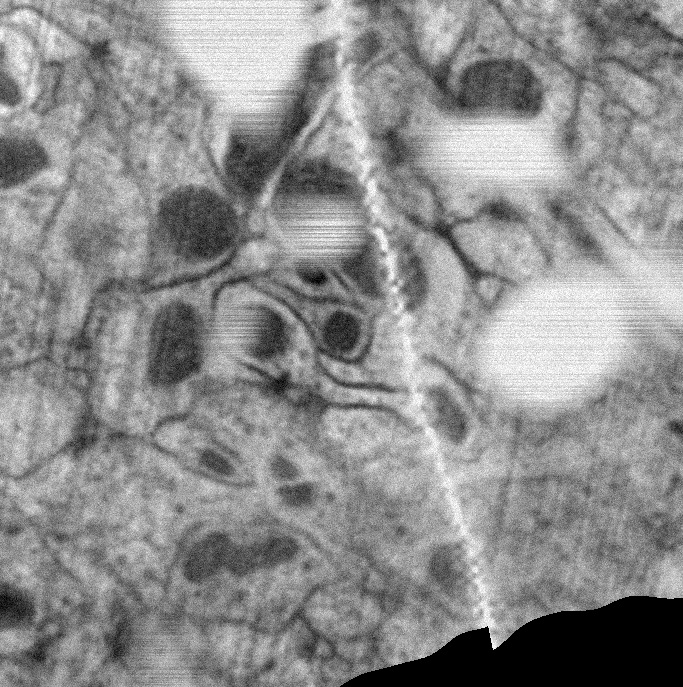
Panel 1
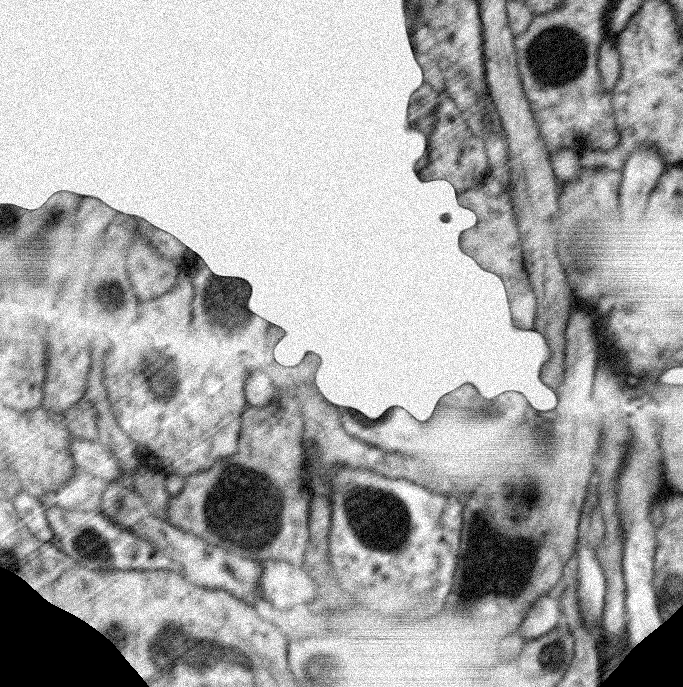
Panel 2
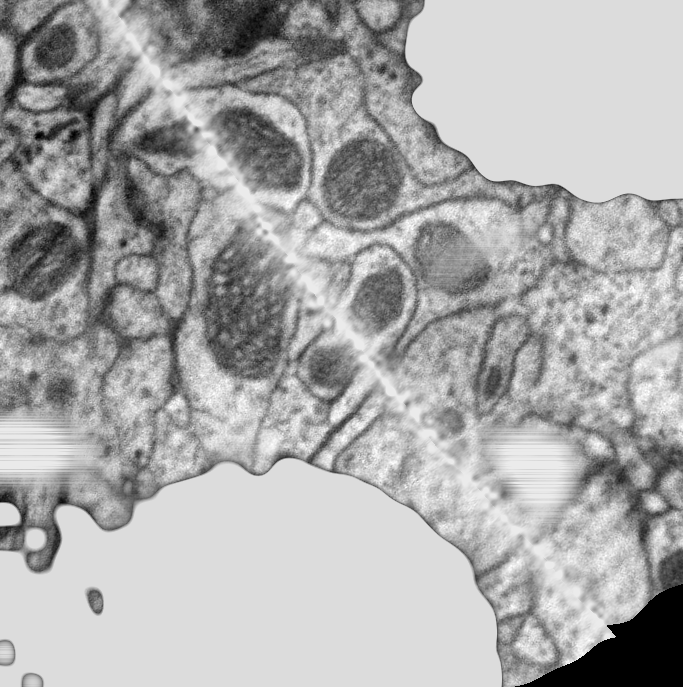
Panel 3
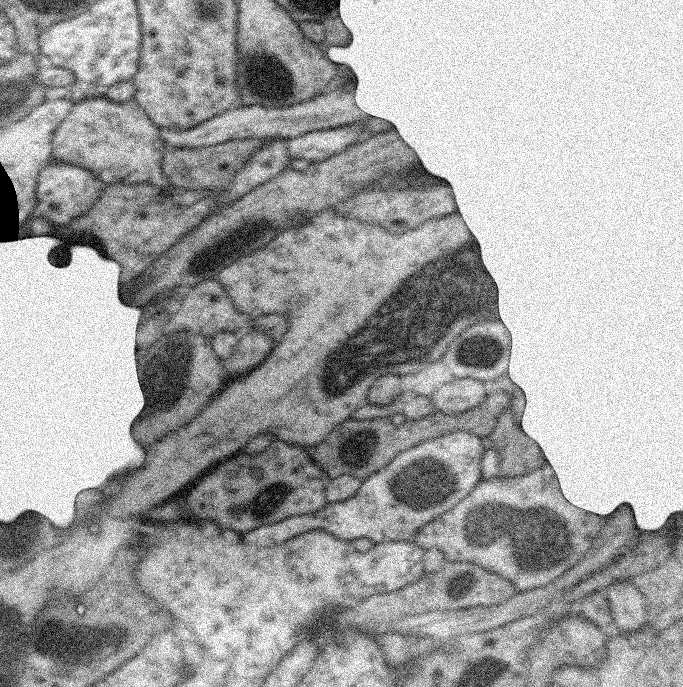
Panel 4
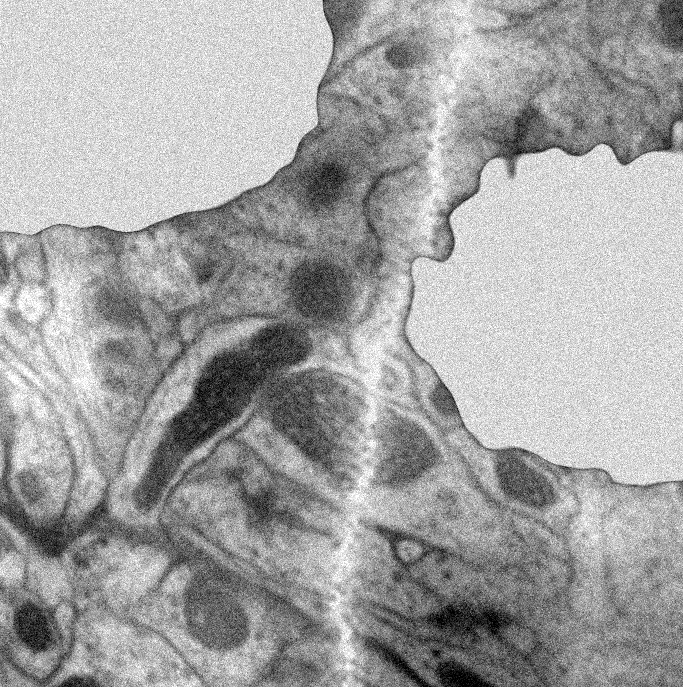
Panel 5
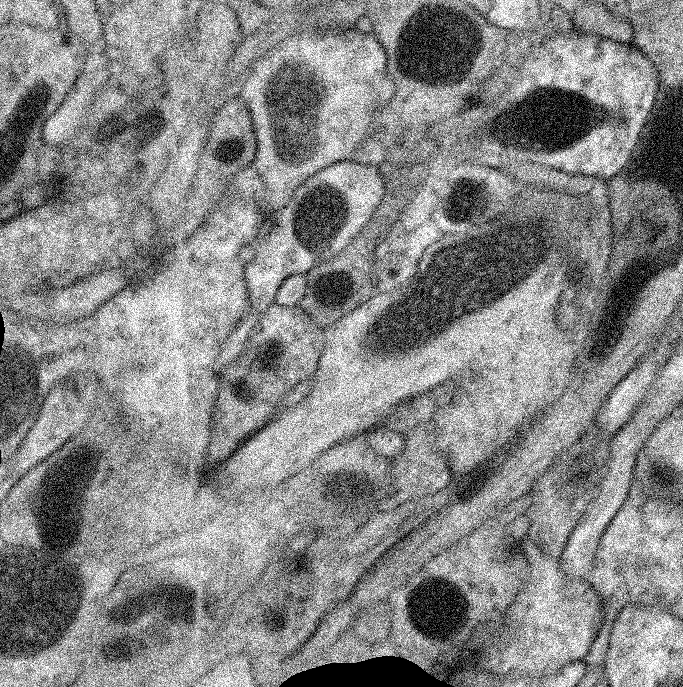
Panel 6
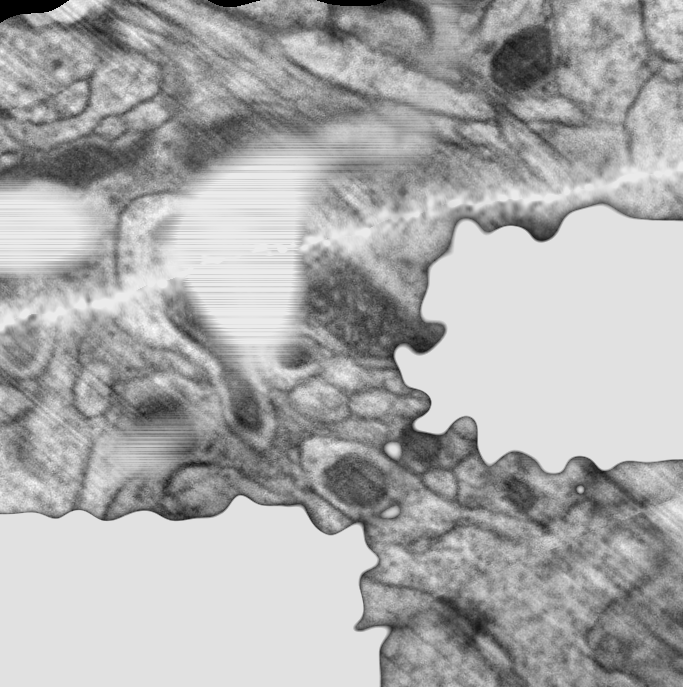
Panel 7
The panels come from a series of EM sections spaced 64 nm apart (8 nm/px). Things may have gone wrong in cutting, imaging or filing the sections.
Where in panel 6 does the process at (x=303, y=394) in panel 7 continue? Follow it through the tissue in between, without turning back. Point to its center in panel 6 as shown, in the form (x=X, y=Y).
(x=420, y=208)

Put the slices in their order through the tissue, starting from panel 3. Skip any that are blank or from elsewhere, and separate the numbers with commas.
3, 1, 5, 2, 6, 4, 7

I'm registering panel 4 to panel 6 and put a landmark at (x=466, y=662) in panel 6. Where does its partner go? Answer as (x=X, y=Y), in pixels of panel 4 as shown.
(x=38, y=211)

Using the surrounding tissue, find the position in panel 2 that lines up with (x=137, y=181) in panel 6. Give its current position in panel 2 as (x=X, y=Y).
(x=59, y=216)

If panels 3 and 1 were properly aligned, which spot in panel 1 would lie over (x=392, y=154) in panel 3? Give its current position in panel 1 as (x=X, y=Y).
(x=155, y=222)

